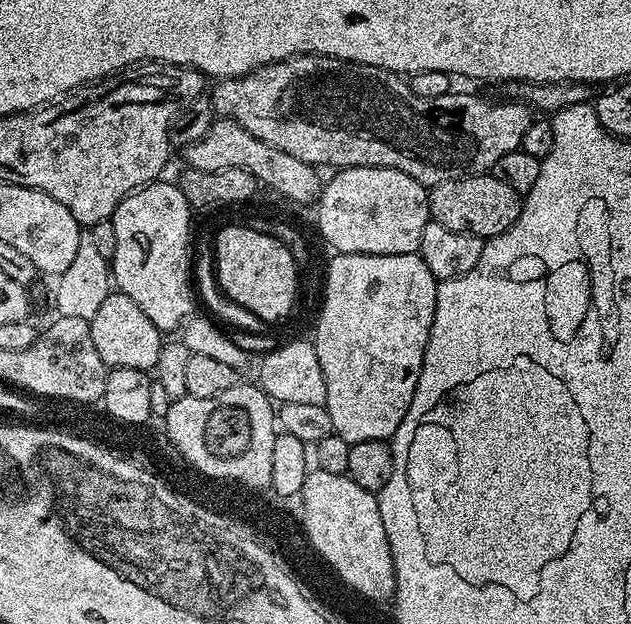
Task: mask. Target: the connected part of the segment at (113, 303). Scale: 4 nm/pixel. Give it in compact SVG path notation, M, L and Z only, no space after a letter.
M110 291L103 303L99 306L93 318L88 320L91 327L91 339L95 343L95 351L99 351L99 359L109 369L144 369L146 371L156 370L159 363L159 351L163 344L161 330L143 315L139 303L120 291Z

